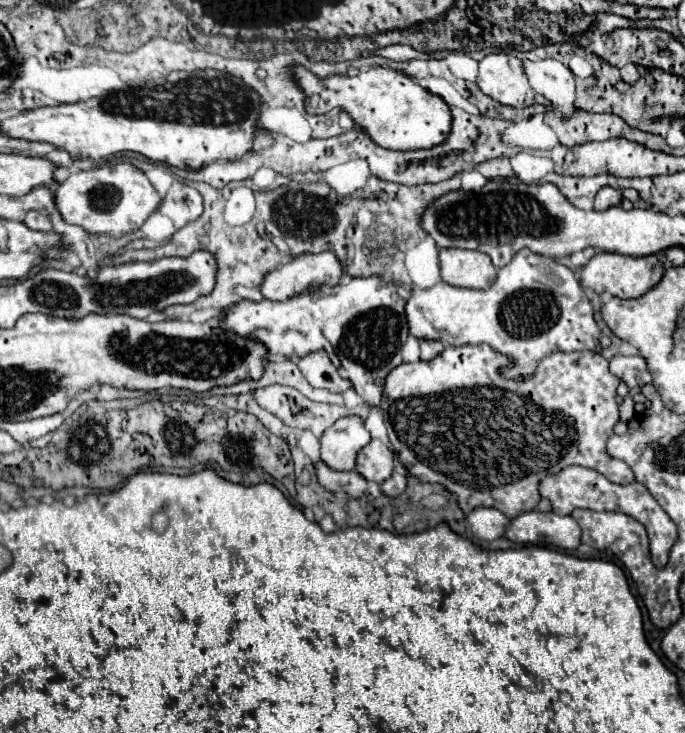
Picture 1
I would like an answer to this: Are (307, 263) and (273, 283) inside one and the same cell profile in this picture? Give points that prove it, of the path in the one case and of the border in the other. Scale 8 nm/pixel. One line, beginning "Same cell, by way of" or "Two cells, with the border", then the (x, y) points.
Same cell, by way of (290, 274)

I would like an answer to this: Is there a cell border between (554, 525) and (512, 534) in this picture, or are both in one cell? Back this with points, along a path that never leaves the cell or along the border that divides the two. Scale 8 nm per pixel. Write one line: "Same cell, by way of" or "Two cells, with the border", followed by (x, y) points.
Same cell, by way of (515, 526)

